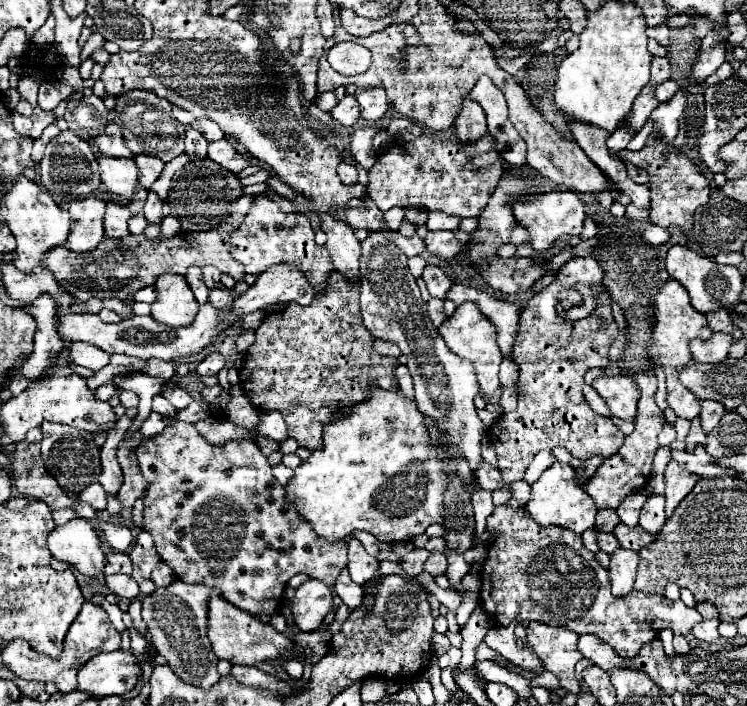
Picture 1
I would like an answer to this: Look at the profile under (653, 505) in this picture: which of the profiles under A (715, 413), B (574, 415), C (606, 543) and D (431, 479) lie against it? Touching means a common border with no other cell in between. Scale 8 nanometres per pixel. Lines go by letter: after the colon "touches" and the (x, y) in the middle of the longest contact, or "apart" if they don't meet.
A: apart
B: apart
C: apart
D: apart

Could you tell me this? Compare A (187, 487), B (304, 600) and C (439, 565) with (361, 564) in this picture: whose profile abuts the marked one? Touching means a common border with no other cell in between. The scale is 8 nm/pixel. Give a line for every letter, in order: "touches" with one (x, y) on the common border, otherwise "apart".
A: touches (347, 552)
B: apart
C: apart

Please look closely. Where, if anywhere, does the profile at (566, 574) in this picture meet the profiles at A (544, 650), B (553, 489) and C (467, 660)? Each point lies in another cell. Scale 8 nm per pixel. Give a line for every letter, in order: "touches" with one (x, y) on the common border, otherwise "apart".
A: touches (556, 625)
B: touches (551, 524)
C: touches (487, 614)

